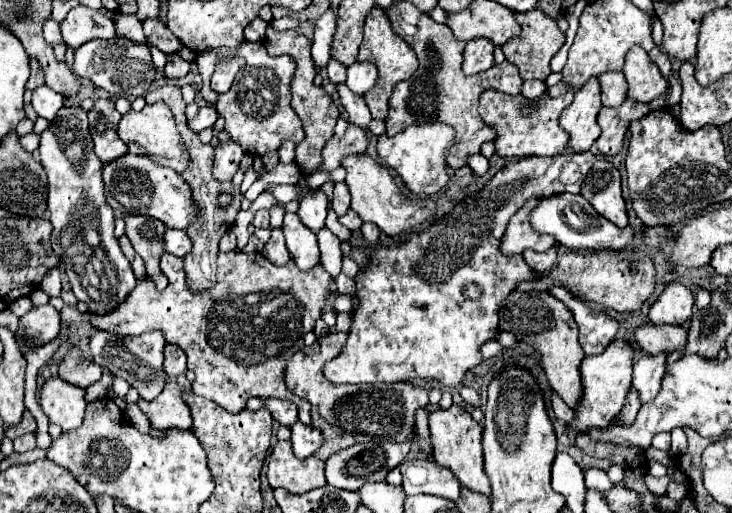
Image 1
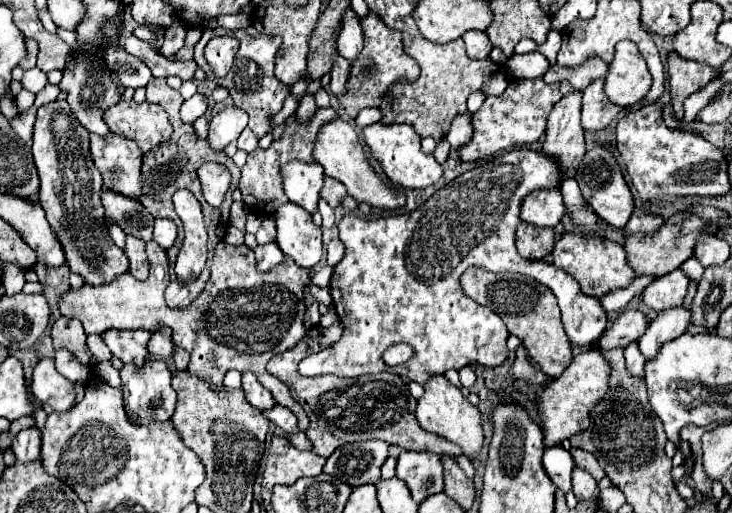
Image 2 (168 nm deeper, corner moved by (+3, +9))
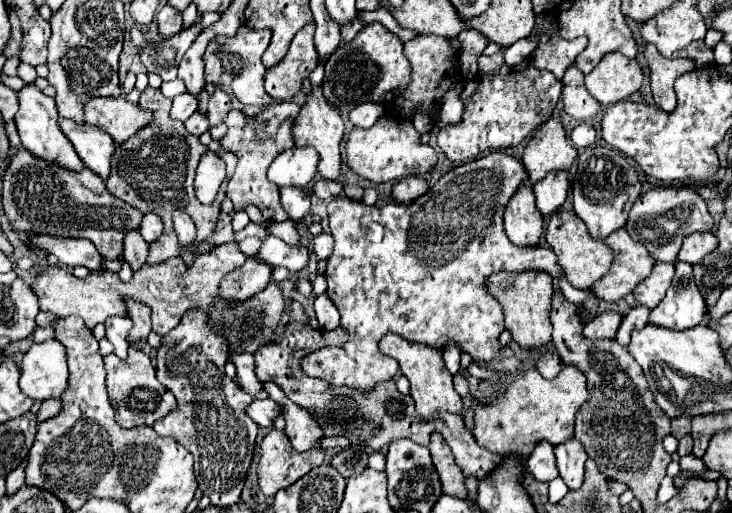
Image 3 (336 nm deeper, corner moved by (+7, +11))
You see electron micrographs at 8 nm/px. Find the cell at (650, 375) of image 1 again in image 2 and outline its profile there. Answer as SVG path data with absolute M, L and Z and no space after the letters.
M676 307L676 309L668 309L662 311L656 319L652 319L652 323L648 325L648 331L640 337L638 347L640 353L644 355L646 361L656 359L660 347L680 335L686 333L686 327L690 325L690 311Z

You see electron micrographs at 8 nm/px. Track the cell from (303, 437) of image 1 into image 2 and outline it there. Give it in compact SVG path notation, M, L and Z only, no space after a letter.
M276 405L274 409L268 409L264 415L266 415L272 423L276 423L278 427L282 427L286 433L290 433L290 435L298 433L298 421L296 421L296 415L294 415L292 411L288 411L286 407Z

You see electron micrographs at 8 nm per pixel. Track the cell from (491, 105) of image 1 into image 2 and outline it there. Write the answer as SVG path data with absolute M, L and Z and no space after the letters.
M514 79L506 87L506 91L500 97L488 97L484 105L474 113L472 125L474 125L474 137L472 143L464 145L458 155L462 161L476 161L484 157L494 157L500 151L506 151L510 147L530 145L536 143L544 131L546 131L546 119L552 111L554 103L562 99L562 93L558 85L546 85L544 79Z

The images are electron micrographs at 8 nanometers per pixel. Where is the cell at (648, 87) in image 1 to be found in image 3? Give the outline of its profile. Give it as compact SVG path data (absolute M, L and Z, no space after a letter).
M610 53L584 77L584 85L600 105L612 105L628 99L640 89L642 69L636 59L628 59L622 53Z

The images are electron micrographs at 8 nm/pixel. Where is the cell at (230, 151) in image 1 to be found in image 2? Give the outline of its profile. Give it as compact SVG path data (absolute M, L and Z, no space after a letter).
M236 107L222 109L210 121L210 135L208 135L210 147L214 151L224 151L224 147L228 147L240 137L246 125L248 125L248 115L244 115L244 111L238 111Z

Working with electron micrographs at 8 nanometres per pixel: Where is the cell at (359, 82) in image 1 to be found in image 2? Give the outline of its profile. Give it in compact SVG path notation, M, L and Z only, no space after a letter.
M350 9L344 15L342 21L342 31L340 31L340 39L338 39L338 53L346 59L346 61L356 61L358 55L362 53L362 29L360 29L360 19L358 15Z

